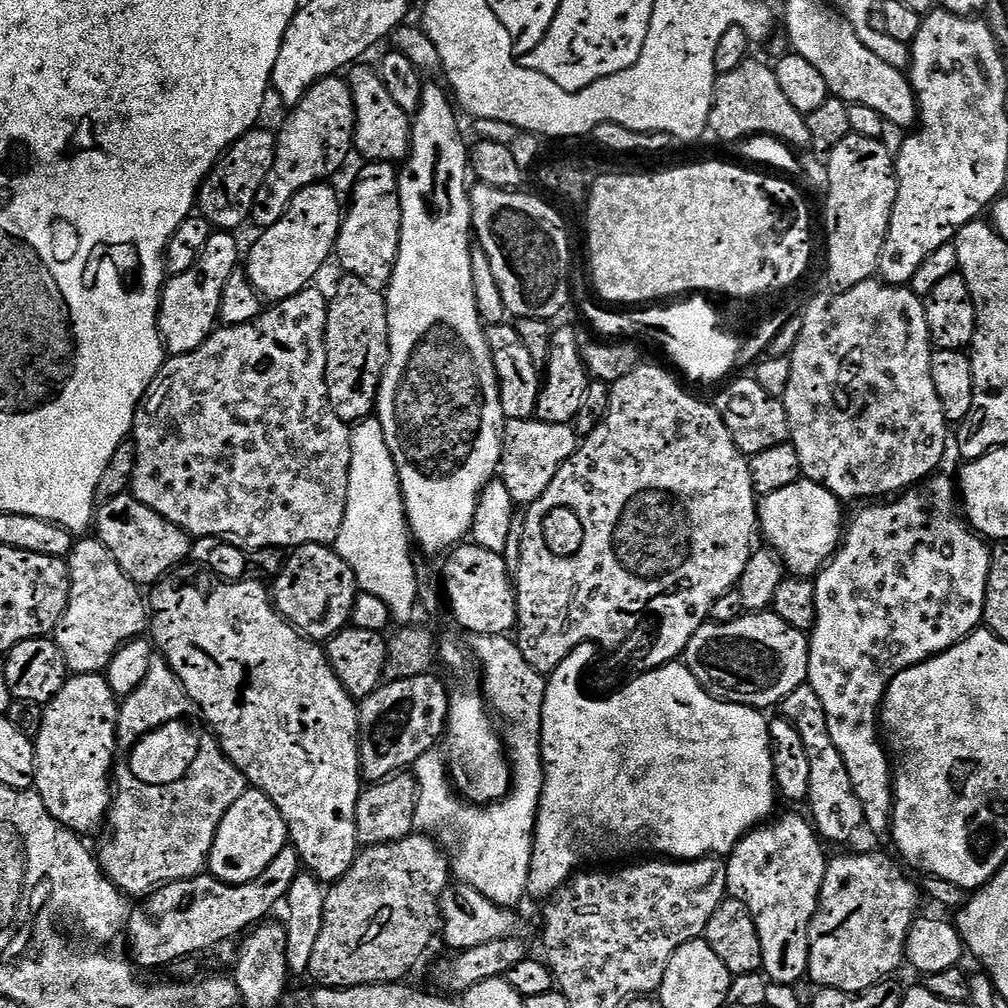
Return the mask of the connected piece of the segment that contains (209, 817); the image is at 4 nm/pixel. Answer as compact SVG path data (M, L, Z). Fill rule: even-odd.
M153 655L150 662L149 673L146 674L139 686L129 695L123 697L120 704L120 717L116 723L116 763L114 765L114 799L110 809L110 824L112 820L112 833L108 836L108 841L101 846L100 852L98 848L98 859L100 861L100 869L104 871L105 876L112 881L115 888L119 888L121 892L128 898L143 898L149 892L166 884L173 884L179 880L195 880L208 867L208 855L214 846L214 838L218 834L218 826L222 822L222 818L226 818L226 810L230 810L230 806L234 806L234 802L238 802L238 798L242 798L242 794L248 791L250 785L244 779L243 774L238 770L238 766L234 766L230 762L230 758L226 758L226 754L220 749L220 742L215 735L206 727L205 721L200 718L192 720L192 715L197 715L198 709L193 704L192 699L188 697L188 692L184 688L184 684L174 674L174 670L164 661L163 656Z

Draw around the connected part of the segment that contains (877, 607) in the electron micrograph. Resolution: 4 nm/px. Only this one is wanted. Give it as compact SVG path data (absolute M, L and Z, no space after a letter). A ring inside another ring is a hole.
M933 474L926 480L907 489L903 494L889 499L887 502L876 502L873 508L864 508L856 517L849 519L846 531L836 549L836 555L820 569L815 577L816 605L818 618L813 626L808 641L808 678L806 683L812 687L814 694L822 702L822 710L826 710L826 726L830 730L830 738L834 738L834 746L838 746L838 754L842 754L842 762L846 762L846 774L850 774L850 786L854 786L854 794L858 794L858 802L862 802L864 828L876 836L887 837L892 830L892 801L894 799L894 768L890 763L889 753L882 743L880 725L880 705L884 702L884 692L889 682L902 670L921 664L931 656L937 656L950 646L962 642L971 632L981 627L986 602L986 586L990 574L992 553L989 545L966 523L961 509L958 507L958 488L948 476Z

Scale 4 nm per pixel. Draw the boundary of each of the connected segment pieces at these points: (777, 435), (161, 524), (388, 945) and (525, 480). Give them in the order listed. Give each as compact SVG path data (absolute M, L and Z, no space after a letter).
M751 375L730 383L720 388L725 387L714 399L714 407L726 422L726 430L730 430L730 438L734 438L734 446L738 446L740 453L751 458L762 454L762 450L774 450L774 446L789 443L788 415L783 399L766 394Z
M131 494L99 505L94 516L94 532L106 550L114 554L114 562L118 562L125 574L141 586L155 586L162 577L181 567L192 555L192 540L188 533L174 522L162 518L162 514L150 510L150 506L138 502Z
M413 834L395 840L389 844L369 844L363 850L357 851L356 860L346 870L346 874L331 885L324 894L324 917L322 918L322 934L318 934L318 942L314 945L314 955L310 957L310 966L307 975L313 976L315 983L322 988L349 988L350 986L366 986L367 984L394 984L408 978L412 967L424 956L424 951L432 944L432 939L438 936L442 928L440 915L440 902L444 893L449 891L448 876L450 880L450 860L444 852L435 844L433 837L428 834Z
M538 419L510 420L505 423L498 478L510 490L510 498L518 506L538 502L554 482L554 474L576 453L578 437L572 424L551 424Z

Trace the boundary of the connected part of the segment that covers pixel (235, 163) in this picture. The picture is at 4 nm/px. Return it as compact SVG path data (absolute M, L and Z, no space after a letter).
M263 126L251 128L242 138L238 138L217 160L208 172L208 177L200 183L198 212L204 216L213 229L236 230L243 220L252 215L254 197L262 182L266 182L266 174L270 174L270 166L274 166L276 157L277 133Z

